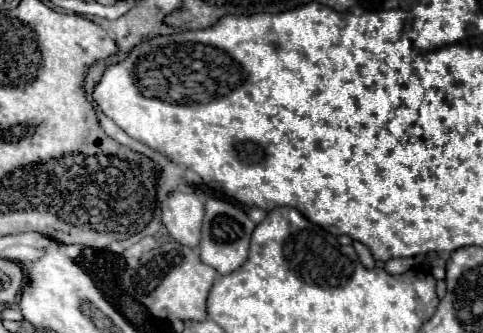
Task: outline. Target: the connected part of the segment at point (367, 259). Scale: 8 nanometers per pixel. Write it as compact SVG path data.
M354 241L353 247L358 254L358 257L360 258L360 262L362 262L362 264L366 266L366 268L375 267L375 260L366 246L358 241Z

